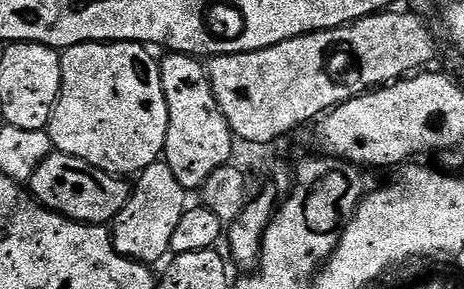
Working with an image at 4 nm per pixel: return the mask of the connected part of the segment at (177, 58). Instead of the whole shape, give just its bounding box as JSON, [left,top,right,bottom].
[160,52,236,191]

